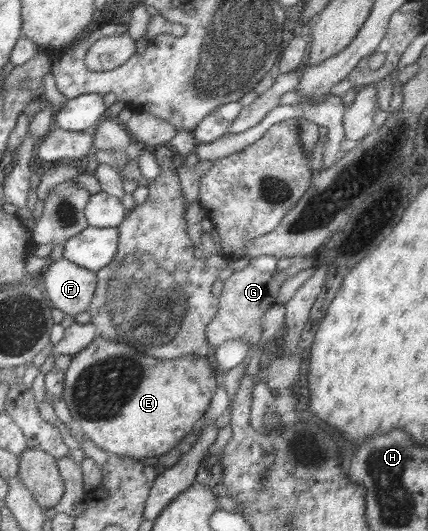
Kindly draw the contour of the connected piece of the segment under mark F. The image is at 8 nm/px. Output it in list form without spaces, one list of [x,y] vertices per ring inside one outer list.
[[[62,257],[47,265],[42,276],[54,308],[72,316],[89,310],[97,290],[97,272]]]

